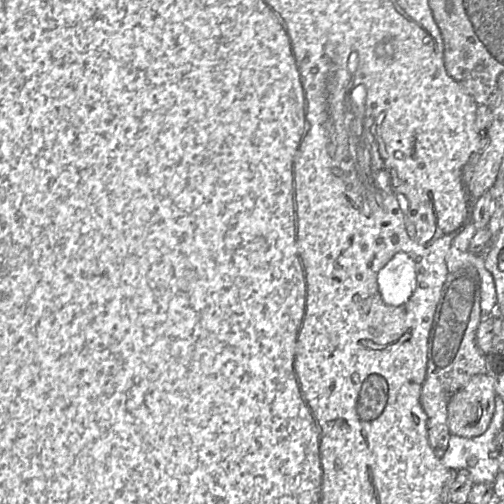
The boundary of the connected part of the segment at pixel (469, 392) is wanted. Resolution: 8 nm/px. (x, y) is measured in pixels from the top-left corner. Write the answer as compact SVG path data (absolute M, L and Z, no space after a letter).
M488 374L474 375L448 403L450 433L466 438L482 435L493 418L495 397L492 377Z

